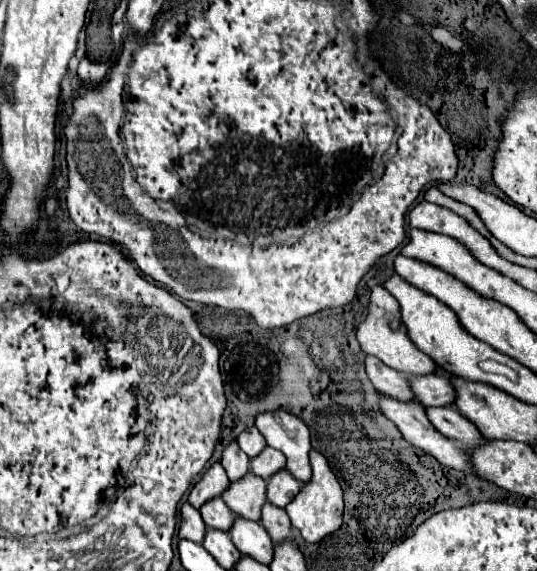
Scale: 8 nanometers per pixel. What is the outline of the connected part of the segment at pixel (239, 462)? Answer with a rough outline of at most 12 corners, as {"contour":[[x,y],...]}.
{"contour":[[237,441],[225,445],[221,463],[229,481],[249,471],[249,457]]}

